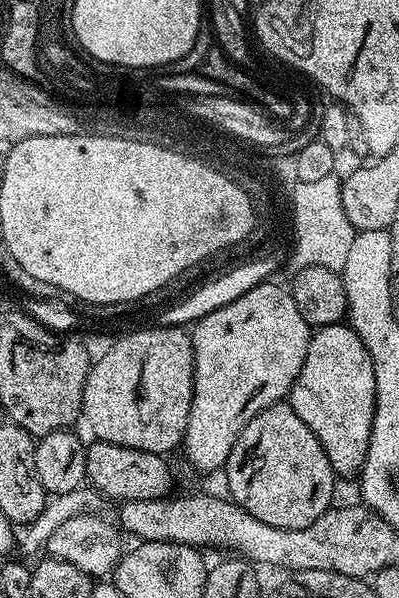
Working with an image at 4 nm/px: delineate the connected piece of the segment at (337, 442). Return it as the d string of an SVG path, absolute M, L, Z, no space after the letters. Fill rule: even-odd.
M348 323L318 327L310 335L307 358L287 403L307 422L311 434L319 438L338 477L360 473L367 458L375 414L375 370L367 346L363 346L359 334Z

